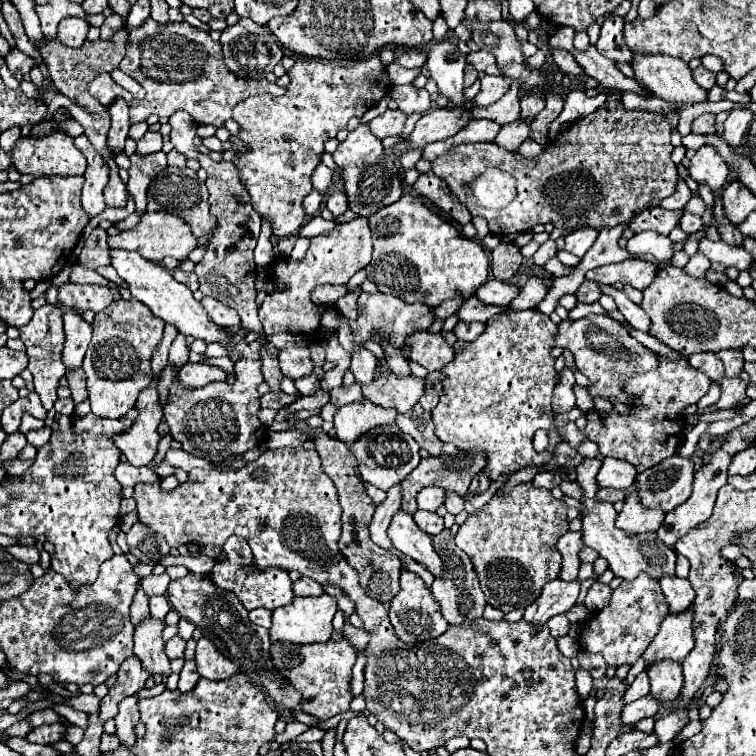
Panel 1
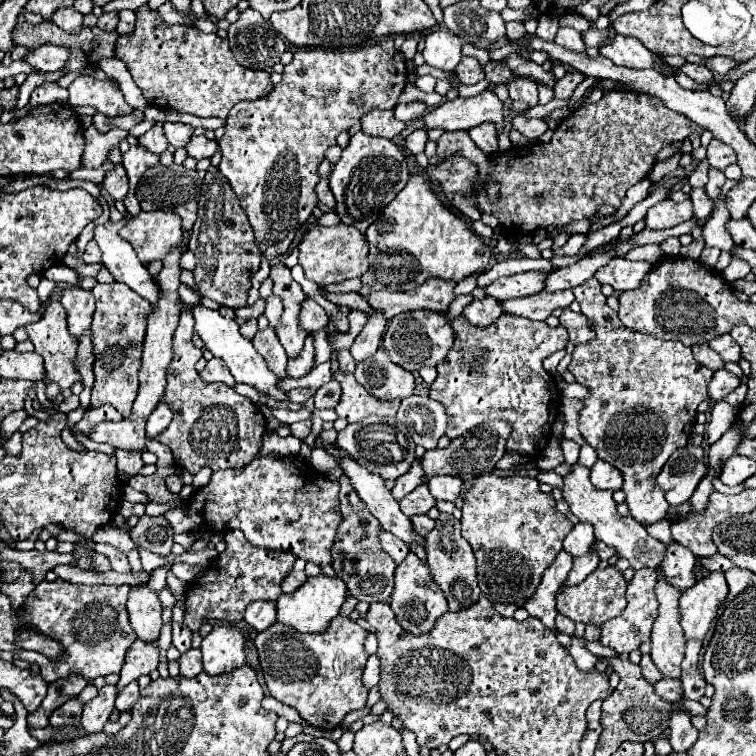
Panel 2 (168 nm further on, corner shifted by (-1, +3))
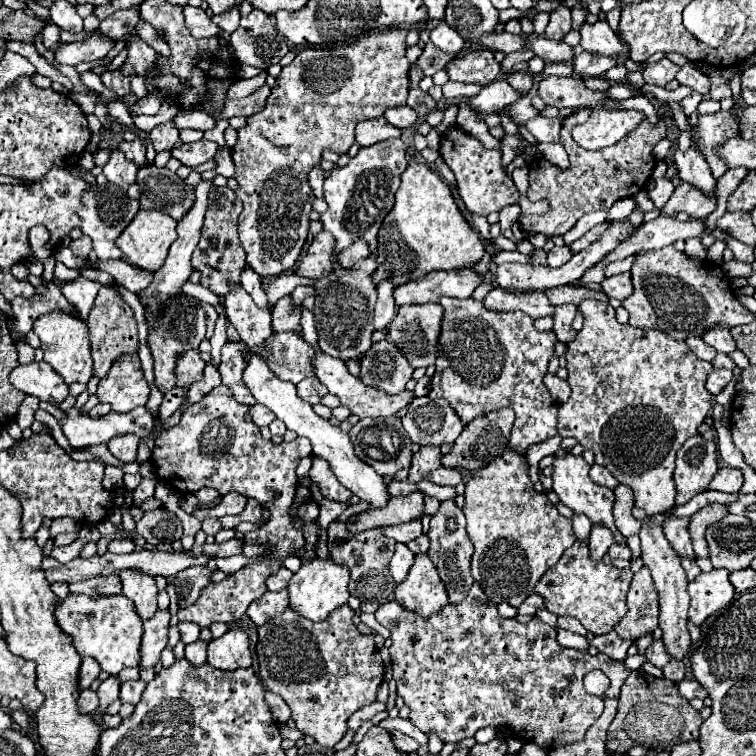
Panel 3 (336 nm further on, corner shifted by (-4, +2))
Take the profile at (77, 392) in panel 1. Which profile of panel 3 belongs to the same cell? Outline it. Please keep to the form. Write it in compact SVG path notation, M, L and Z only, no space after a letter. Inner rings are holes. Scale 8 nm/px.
M102 286L96 300L94 308L86 320L88 330L90 330L90 342L92 342L92 358L94 358L94 374L98 378L104 378L108 370L112 368L114 360L118 360L124 354L136 354L138 352L138 330L136 330L136 318L134 310L122 300L118 292L114 292L108 286Z

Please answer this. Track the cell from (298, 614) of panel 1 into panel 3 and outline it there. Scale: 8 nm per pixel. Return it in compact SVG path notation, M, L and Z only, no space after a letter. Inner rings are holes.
M314 558L314 560L304 560L300 570L294 572L292 582L288 584L288 592L290 592L290 606L304 618L310 618L314 622L326 620L326 616L340 608L342 604L348 602L348 580L350 580L350 572L346 564L336 564L334 560L326 558Z

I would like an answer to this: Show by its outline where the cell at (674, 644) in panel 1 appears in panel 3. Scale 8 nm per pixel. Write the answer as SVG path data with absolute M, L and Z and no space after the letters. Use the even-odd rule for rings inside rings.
M720 568L708 574L700 574L688 584L688 594L692 598L688 616L696 626L700 626L710 614L718 612L734 600L736 590L732 588L728 574L728 570Z

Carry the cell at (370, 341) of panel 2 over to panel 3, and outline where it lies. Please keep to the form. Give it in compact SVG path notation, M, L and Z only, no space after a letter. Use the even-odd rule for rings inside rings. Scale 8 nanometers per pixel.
M388 280L378 282L378 302L374 310L374 328L382 330L392 322L392 316L396 314L396 304L394 304L394 284Z

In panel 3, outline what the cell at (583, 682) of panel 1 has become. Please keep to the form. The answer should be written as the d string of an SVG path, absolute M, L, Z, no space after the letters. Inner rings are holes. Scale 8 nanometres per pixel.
M556 626L556 640L564 646L564 648L576 648L576 650L586 650L588 648L588 640L584 636L578 636L574 632L568 632L560 626Z

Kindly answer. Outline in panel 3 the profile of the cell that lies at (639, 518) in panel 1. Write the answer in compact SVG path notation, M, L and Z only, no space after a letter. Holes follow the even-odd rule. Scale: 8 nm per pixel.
M584 300L580 306L584 316L584 328L568 344L566 368L572 394L558 410L558 434L572 436L584 448L596 454L596 462L612 472L620 484L628 484L634 490L636 506L646 510L648 516L662 514L674 508L674 460L682 444L698 434L698 424L704 422L712 408L712 394L706 390L706 376L712 372L712 364L704 362L692 352L684 340L674 340L666 332L634 328L616 320L614 308L606 302Z

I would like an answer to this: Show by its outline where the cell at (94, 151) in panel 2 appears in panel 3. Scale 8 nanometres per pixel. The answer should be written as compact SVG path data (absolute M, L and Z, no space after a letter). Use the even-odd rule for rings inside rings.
M110 102L107 108L112 118L116 118L118 122L122 122L122 124L128 126L128 128L134 128L134 122L132 122L132 118L130 118L130 114L128 114L128 108L126 108L122 102Z

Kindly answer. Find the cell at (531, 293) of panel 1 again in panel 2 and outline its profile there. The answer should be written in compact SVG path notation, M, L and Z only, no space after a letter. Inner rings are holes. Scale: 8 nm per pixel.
M611 251L605 253L597 253L593 257L583 257L579 259L575 265L557 269L553 273L547 275L545 279L545 287L543 291L559 291L559 289L573 289L581 283L585 283L589 277L593 277L593 273L603 267L607 261L613 259Z

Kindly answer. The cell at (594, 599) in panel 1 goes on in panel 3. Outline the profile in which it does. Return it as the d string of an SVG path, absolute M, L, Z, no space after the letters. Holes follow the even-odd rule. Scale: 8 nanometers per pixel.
M576 540L568 550L564 550L562 558L544 572L544 576L534 586L534 594L544 598L544 606L556 616L574 616L582 622L582 626L592 634L606 634L614 630L614 626L628 612L626 592L630 588L632 570L620 570L612 564L594 562L588 550L578 550L578 544L588 544Z

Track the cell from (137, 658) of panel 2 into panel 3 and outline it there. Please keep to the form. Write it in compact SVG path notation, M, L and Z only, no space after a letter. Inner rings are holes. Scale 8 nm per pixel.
M160 610L144 620L144 636L142 636L142 662L140 668L152 668L160 660L160 652L168 644L168 626L170 626L170 612Z

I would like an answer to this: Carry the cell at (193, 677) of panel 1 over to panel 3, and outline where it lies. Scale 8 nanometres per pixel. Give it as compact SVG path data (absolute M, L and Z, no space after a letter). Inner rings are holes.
M196 640L192 644L186 644L186 660L194 666L206 664L206 646L208 646L208 642L204 642L204 640Z

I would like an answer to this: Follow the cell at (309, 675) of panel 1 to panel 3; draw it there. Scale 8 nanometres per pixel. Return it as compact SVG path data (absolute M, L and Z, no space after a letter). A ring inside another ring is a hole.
M348 604L336 608L336 612L332 612L332 616L328 616L328 620L322 622L312 622L292 612L292 608L286 608L282 614L258 626L256 656L258 656L258 674L262 682L270 692L280 694L284 702L290 706L296 728L302 734L312 736L320 746L326 748L332 748L336 742L344 738L348 730L346 724L348 718L356 710L376 700L376 692L384 680L384 664L374 644L374 636L360 634L352 618L354 618L354 610Z

